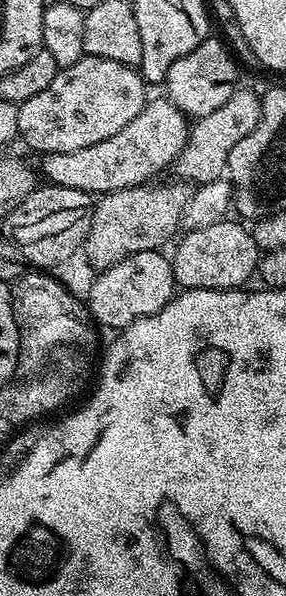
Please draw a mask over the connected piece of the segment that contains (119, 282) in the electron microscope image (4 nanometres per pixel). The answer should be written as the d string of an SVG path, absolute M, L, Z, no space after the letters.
M160 250L135 253L123 261L108 267L94 278L91 293L87 296L87 308L94 320L98 319L105 327L124 329L136 319L151 317L159 313L175 294L173 265L168 254Z

